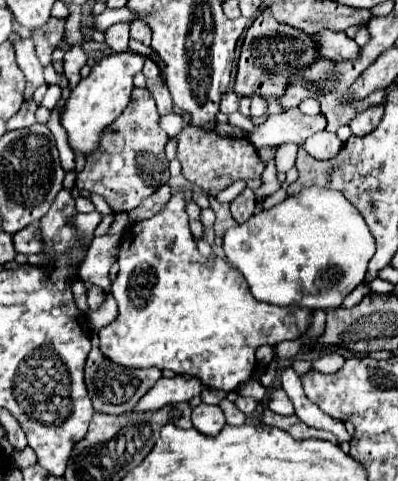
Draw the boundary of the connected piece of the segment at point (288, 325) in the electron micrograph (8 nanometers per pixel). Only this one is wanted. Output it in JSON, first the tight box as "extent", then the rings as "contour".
{"extent":[97,192,311,392],"contour":[[[175,192],[163,210],[133,224],[123,234],[119,246],[119,274],[111,284],[111,294],[119,304],[119,316],[97,334],[99,350],[105,358],[129,368],[169,368],[177,374],[195,376],[205,386],[225,392],[237,390],[241,382],[251,378],[257,346],[299,338],[311,318],[311,310],[301,310],[299,306],[281,308],[255,300],[243,274],[239,274],[239,270],[227,260],[219,256],[201,256],[189,230],[183,192]]]}

